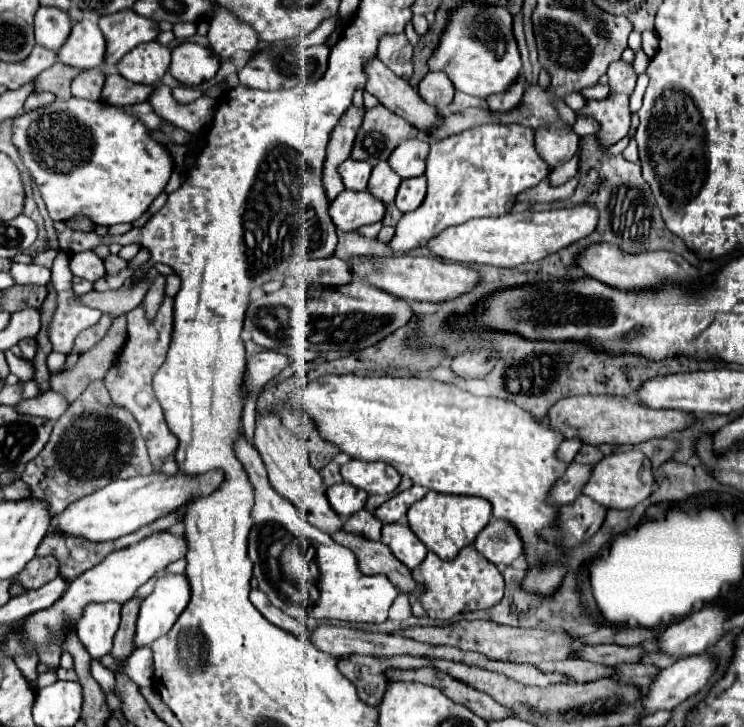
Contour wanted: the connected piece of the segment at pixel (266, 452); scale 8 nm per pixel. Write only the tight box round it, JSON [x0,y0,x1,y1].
[254,414,342,534]

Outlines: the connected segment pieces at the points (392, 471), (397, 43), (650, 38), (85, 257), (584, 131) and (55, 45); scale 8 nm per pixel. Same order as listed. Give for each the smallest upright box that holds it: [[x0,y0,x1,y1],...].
[[340,460,400,494],[378,34,412,80],[642,30,658,56],[70,250,106,282],[573,116,600,137],[34,6,70,52]]

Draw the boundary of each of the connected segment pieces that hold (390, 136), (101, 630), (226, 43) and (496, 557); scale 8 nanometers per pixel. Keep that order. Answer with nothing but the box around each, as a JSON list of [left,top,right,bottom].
[[350,106,418,166],[76,602,122,658],[208,8,258,58],[474,520,522,568]]

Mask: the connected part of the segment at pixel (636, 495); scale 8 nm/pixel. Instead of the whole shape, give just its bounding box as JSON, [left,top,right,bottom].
[582,450,654,510]

